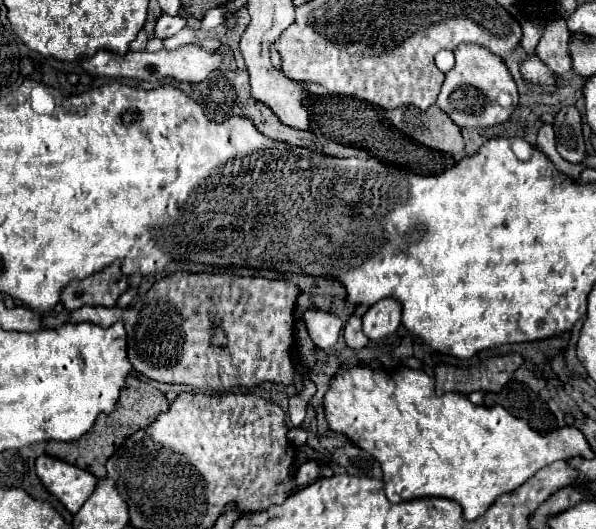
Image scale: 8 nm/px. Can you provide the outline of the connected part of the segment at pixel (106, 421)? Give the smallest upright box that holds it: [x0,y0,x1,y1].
[46,378,168,476]

